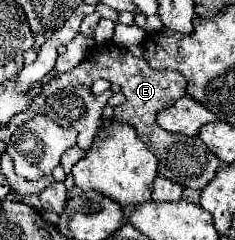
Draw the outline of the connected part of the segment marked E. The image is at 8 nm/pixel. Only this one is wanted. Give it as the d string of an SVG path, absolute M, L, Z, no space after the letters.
M114 44L105 46L97 46L93 48L95 52L91 52L83 62L79 62L71 72L65 72L61 76L53 76L49 78L49 82L43 86L41 94L51 96L53 92L67 88L67 86L75 86L75 84L85 84L91 86L97 78L109 80L109 82L117 82L123 88L125 94L125 102L121 106L115 108L115 118L123 118L123 122L131 124L137 130L137 136L143 140L143 144L151 150L157 152L159 158L159 174L185 186L185 188L203 188L217 172L219 168L219 158L211 152L205 150L205 146L201 146L199 138L185 138L181 134L169 134L165 130L161 130L155 122L155 112L169 108L173 102L177 102L177 98L181 98L185 94L185 78L177 72L177 70L153 70L147 66L147 62L143 58L135 58L129 50L121 50Z

